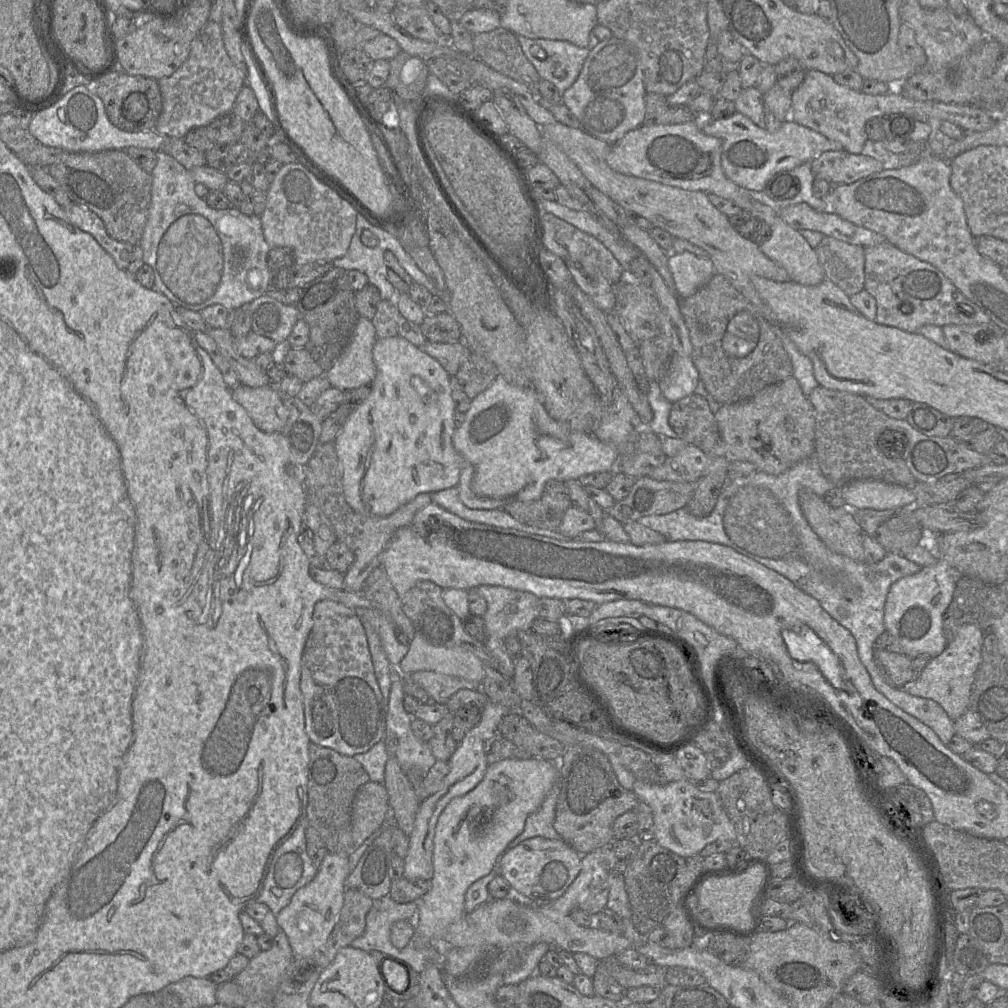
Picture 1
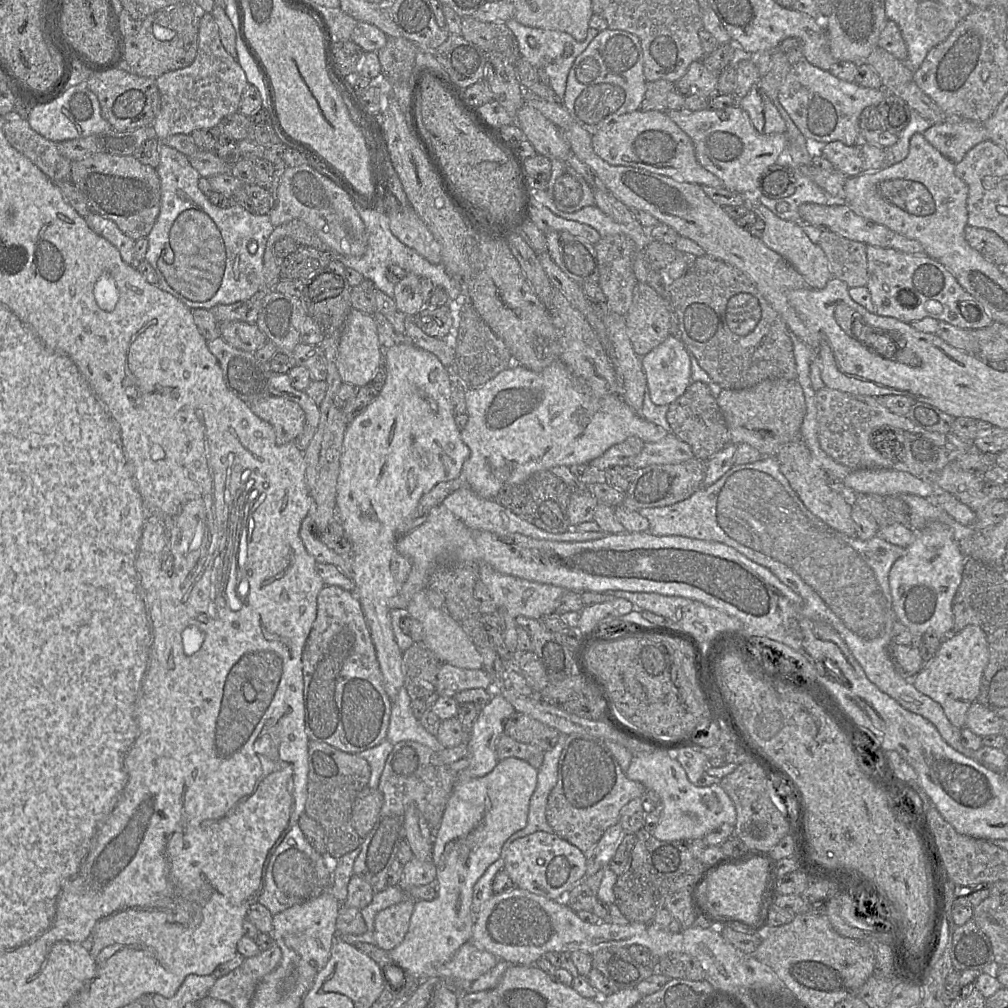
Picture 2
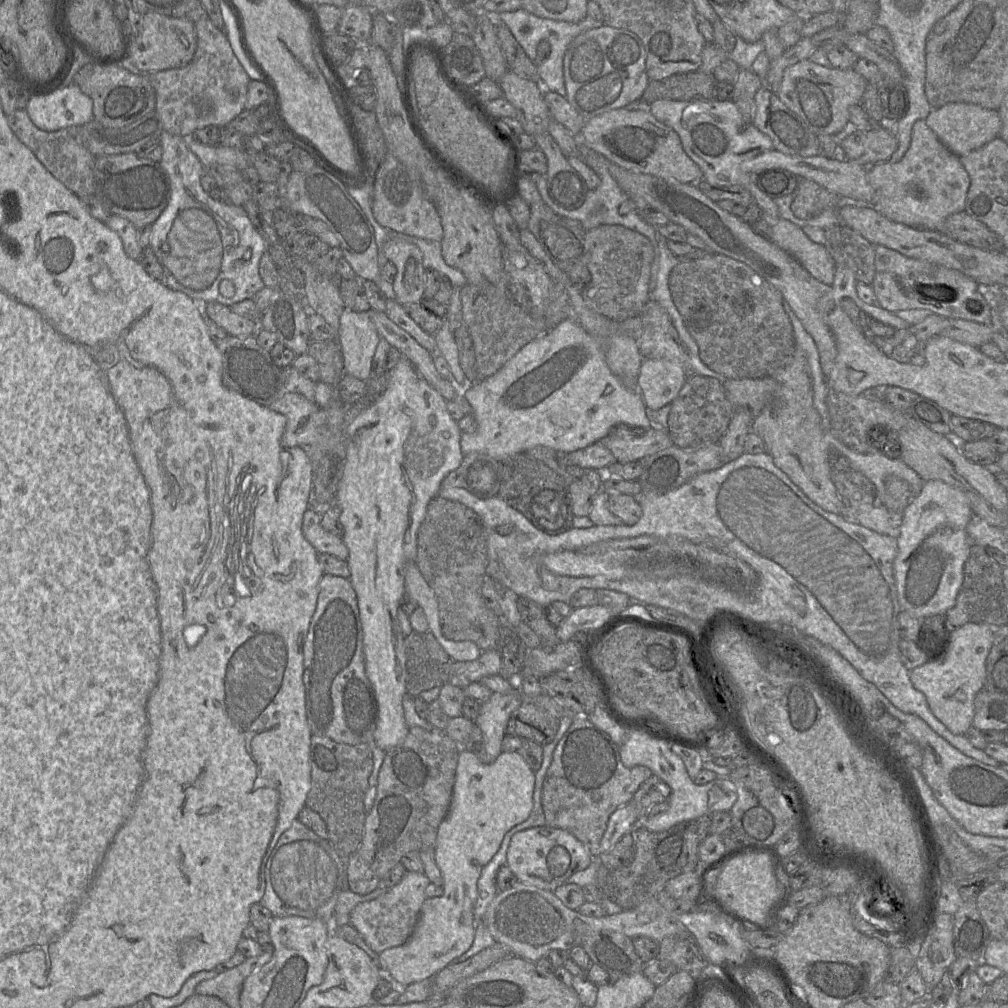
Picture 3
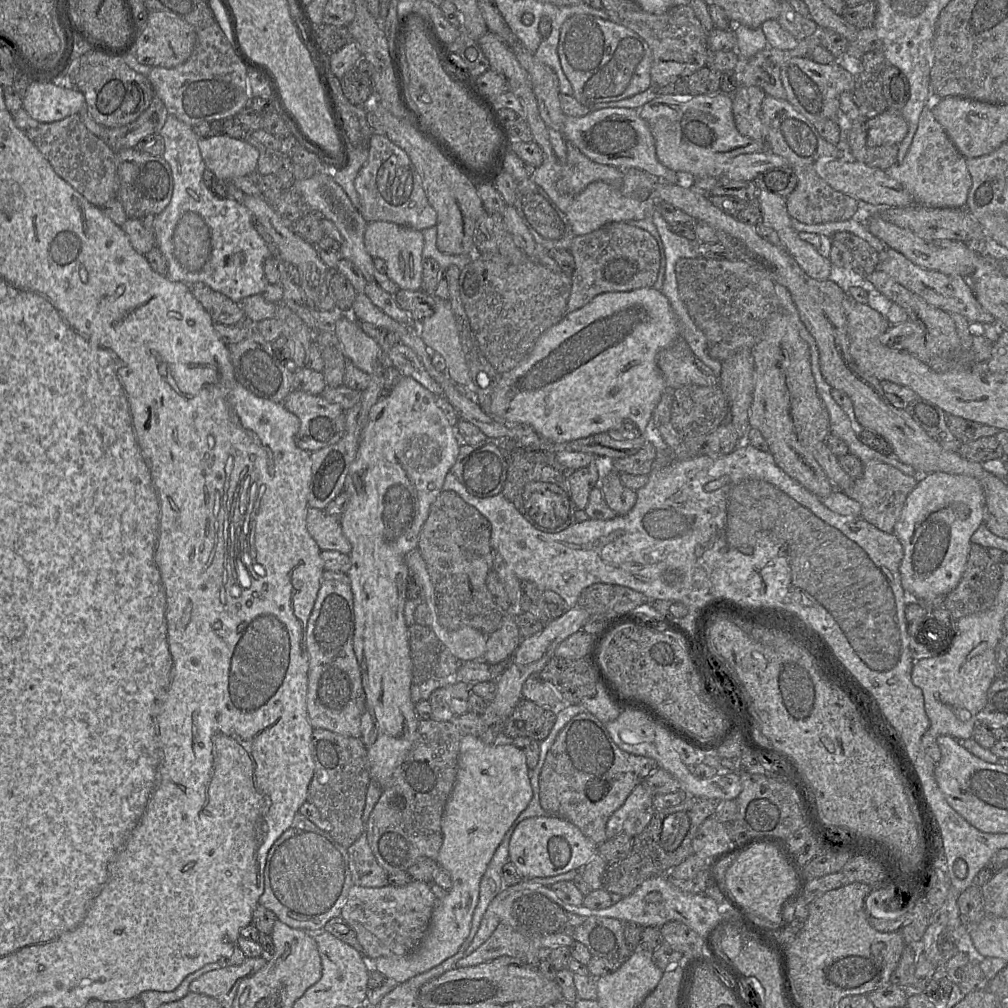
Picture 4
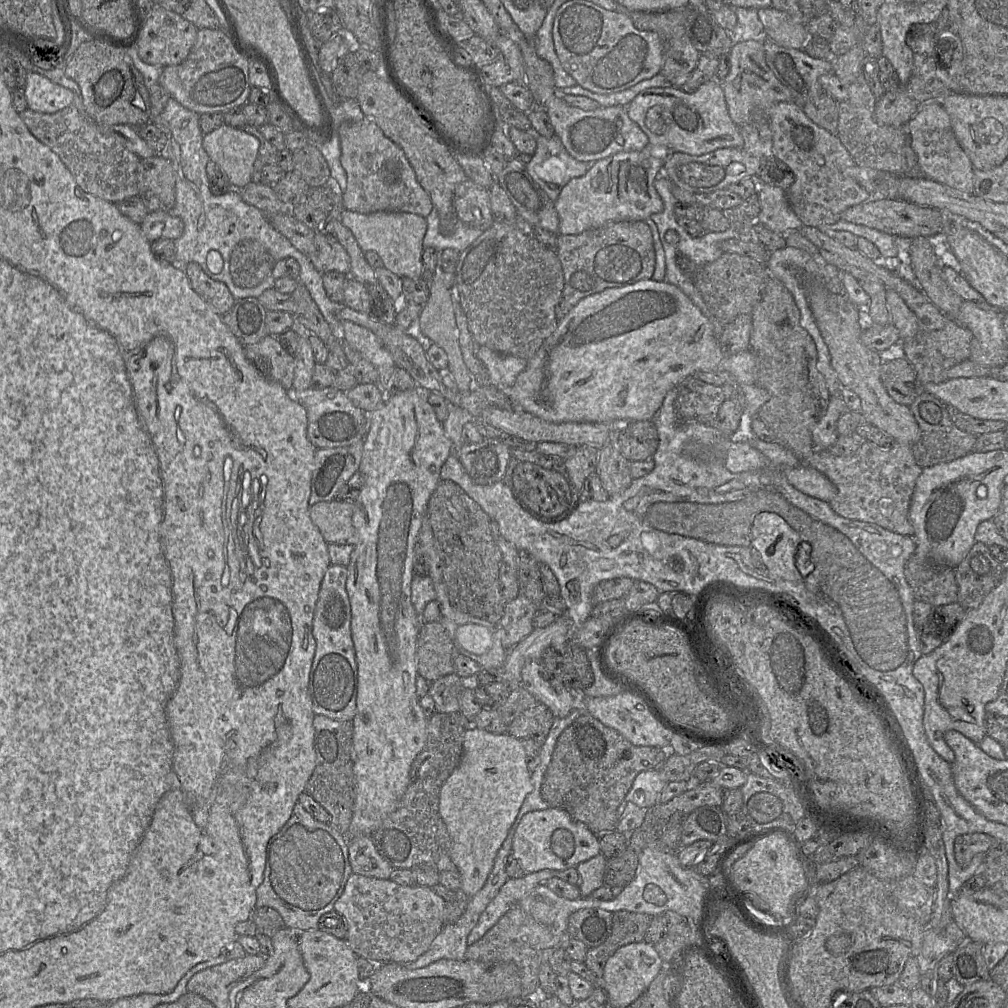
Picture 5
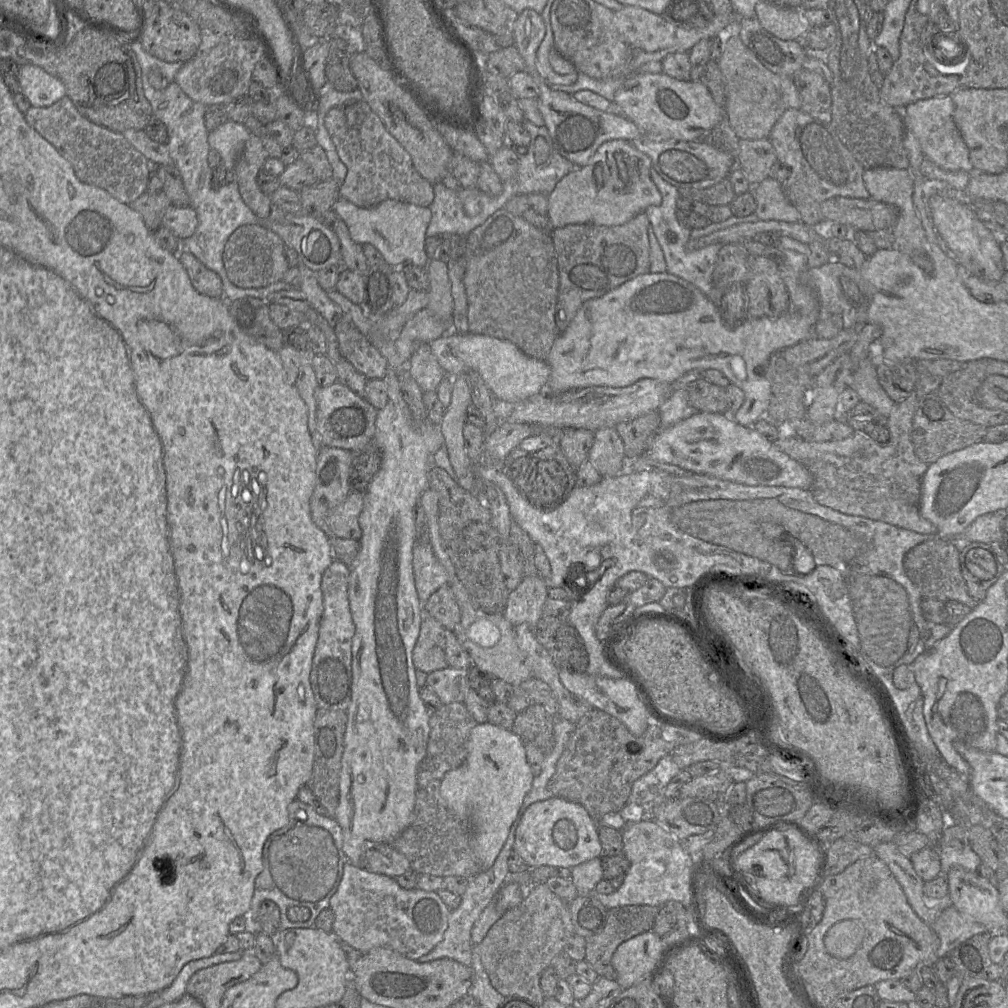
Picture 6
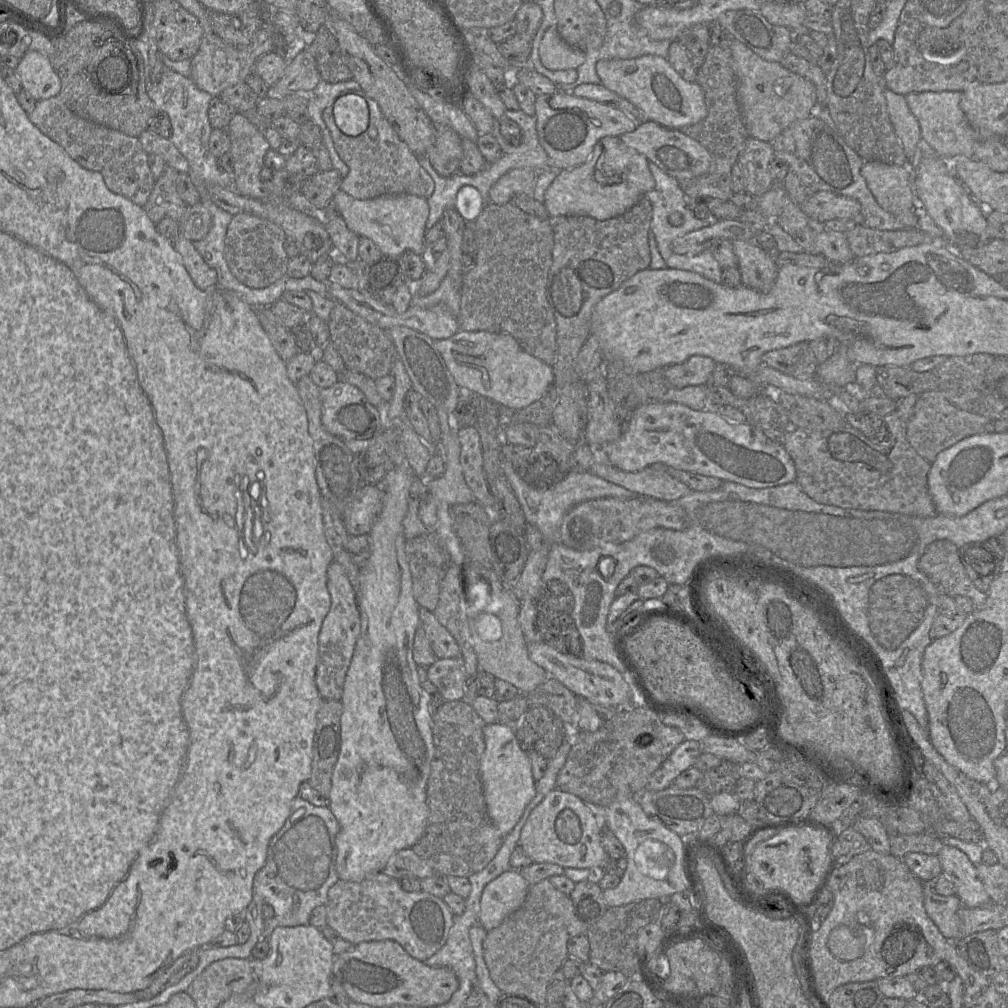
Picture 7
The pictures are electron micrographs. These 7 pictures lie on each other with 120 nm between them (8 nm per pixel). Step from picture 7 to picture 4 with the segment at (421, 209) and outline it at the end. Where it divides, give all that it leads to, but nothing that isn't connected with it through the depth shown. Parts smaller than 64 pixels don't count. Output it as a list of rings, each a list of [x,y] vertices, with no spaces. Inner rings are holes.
[[[368,222],[364,234],[364,245],[372,258],[380,258],[385,262],[386,275],[400,289],[416,291],[422,288],[424,238],[421,231],[392,222]]]

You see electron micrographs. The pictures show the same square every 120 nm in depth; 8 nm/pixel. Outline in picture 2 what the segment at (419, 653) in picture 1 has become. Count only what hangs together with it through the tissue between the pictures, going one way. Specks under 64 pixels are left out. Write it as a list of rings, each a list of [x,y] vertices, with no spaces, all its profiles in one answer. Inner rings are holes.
[[[426,590],[415,593],[407,606],[411,618],[418,620],[423,626],[422,642],[443,663],[464,669],[483,668],[482,657],[460,622],[455,621],[444,608],[434,607],[427,597]]]

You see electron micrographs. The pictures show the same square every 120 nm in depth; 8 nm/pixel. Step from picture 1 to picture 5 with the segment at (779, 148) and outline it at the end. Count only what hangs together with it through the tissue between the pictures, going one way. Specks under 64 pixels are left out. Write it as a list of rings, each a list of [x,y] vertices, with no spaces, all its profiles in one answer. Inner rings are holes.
[[[716,79],[701,85],[692,93],[686,93],[673,85],[648,88],[640,92],[626,109],[631,120],[647,135],[651,146],[650,154],[655,158],[664,159],[673,152],[703,155],[721,148],[742,149],[744,144],[739,127],[730,117],[722,84]],[[751,178],[756,183],[760,203],[757,222],[781,235],[799,230],[803,224],[791,208],[785,191],[780,187],[763,183],[759,178]]]

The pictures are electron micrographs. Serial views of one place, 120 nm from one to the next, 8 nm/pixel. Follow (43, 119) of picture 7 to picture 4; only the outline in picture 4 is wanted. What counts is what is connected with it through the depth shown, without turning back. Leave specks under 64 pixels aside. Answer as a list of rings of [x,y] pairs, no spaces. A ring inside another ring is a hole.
[[[24,108],[12,113],[12,116],[15,125],[44,155],[54,171],[91,204],[101,207],[116,198],[119,190],[116,152],[90,132],[78,114],[52,123],[41,123],[34,120]]]

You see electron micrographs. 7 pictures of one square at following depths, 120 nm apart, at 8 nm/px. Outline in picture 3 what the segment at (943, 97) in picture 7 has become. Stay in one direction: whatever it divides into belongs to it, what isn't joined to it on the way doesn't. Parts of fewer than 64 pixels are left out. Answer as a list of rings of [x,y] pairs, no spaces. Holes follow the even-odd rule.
[[[926,120],[915,122],[910,147],[899,162],[882,162],[868,167],[868,181],[874,195],[870,206],[891,221],[914,228],[936,231],[939,223],[949,215],[965,210],[970,177],[964,169],[961,158],[950,151],[928,127]]]

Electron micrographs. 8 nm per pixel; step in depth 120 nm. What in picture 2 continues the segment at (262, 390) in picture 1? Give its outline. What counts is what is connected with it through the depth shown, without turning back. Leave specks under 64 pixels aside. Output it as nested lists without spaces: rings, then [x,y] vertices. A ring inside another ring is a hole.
[[[271,395],[249,406],[256,416],[273,427],[278,445],[294,442],[304,429],[305,413],[292,400]]]

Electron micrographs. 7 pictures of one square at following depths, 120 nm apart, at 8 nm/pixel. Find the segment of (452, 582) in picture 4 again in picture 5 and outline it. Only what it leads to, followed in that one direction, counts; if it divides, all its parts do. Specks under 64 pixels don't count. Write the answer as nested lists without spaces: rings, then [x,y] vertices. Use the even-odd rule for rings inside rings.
[[[451,480],[439,482],[429,499],[427,517],[451,606],[472,617],[499,624],[506,606],[499,581],[499,570],[503,560],[492,536],[490,517]]]

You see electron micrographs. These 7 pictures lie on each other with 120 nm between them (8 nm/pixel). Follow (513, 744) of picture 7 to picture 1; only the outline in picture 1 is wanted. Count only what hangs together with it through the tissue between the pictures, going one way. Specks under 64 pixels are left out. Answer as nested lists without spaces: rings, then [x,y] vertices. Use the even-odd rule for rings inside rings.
[[[541,758],[504,759],[488,765],[484,778],[468,793],[453,798],[441,813],[434,837],[434,875],[430,889],[417,901],[417,916],[413,921],[415,935],[442,944],[444,929],[459,921],[465,914],[465,893],[469,886],[488,875],[504,854],[507,846],[524,829],[526,818],[542,804],[558,781],[558,761]]]

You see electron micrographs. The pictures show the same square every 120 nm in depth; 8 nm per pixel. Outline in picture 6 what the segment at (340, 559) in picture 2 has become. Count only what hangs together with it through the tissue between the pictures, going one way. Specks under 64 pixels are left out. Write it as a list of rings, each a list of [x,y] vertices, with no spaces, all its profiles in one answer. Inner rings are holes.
[[[350,492],[344,502],[329,511],[327,525],[332,539],[361,539],[359,515],[363,504],[364,493]]]

